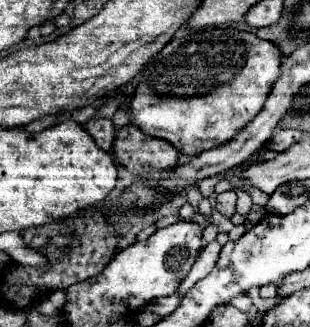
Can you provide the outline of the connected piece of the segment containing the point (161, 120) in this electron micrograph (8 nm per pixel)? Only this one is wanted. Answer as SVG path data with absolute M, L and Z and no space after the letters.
M216 27L174 37L140 71L140 81L134 89L126 113L130 123L140 127L146 135L170 141L180 153L198 155L200 151L208 151L236 137L240 127L244 127L260 111L272 85L282 73L282 57L282 51L272 41L260 39L250 31L240 31L234 27Z

